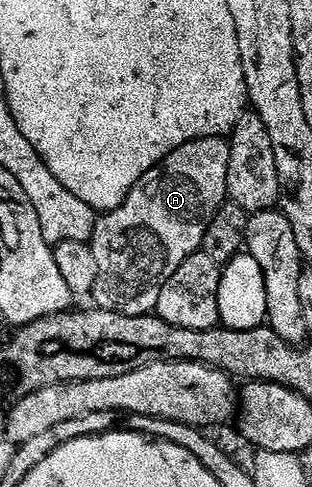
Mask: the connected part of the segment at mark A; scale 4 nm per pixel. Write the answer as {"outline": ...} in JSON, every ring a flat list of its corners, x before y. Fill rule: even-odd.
{"outline":[[202,137,185,143,163,160,161,168,156,167,146,173,117,208,102,214,96,220,89,244,93,259,97,259,99,274,89,297,90,300,95,300,92,302,98,308,130,317,154,314,161,287,165,287,173,271,177,271,177,267,181,267,185,259,202,250,205,231,213,215,228,200,230,154,231,142,227,137]]}

